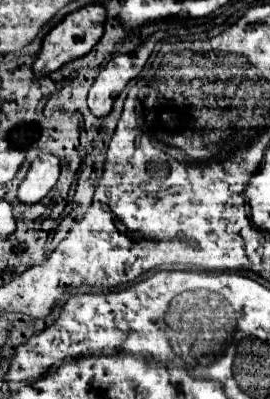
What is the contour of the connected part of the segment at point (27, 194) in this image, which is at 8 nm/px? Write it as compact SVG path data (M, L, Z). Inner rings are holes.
M39 154L33 160L25 180L17 190L19 202L37 204L55 186L57 178L59 178L59 158L53 154Z

